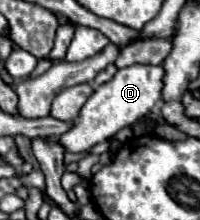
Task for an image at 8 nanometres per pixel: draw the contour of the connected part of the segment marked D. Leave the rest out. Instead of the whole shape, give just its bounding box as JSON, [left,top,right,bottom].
[59,66,163,152]

